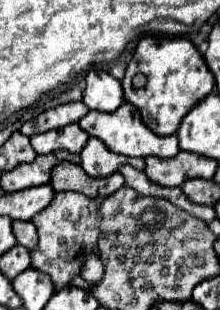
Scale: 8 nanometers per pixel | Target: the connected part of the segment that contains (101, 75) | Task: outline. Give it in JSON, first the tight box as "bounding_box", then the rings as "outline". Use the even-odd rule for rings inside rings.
{"bounding_box":[83,69,125,111],"outline":[[[91,69],[85,77],[87,87],[83,91],[83,103],[95,111],[115,111],[125,99],[121,83],[107,71]]]}

